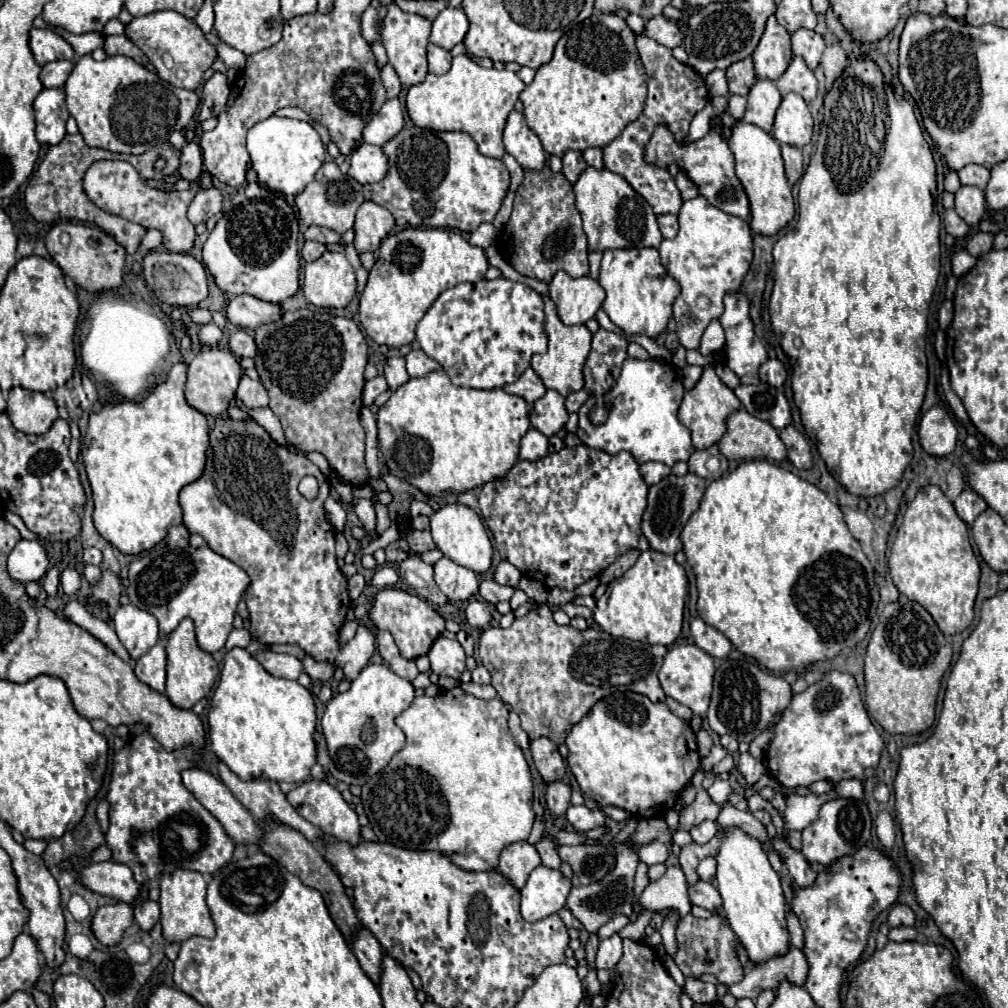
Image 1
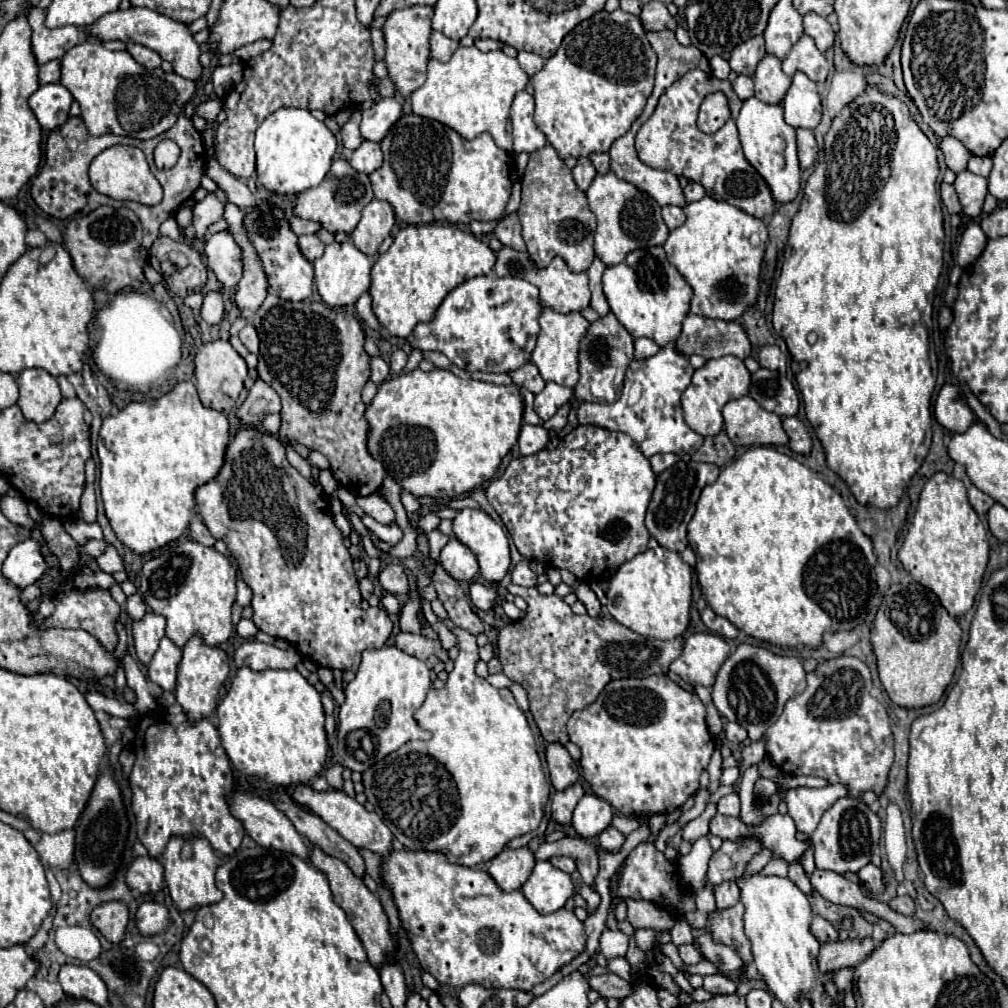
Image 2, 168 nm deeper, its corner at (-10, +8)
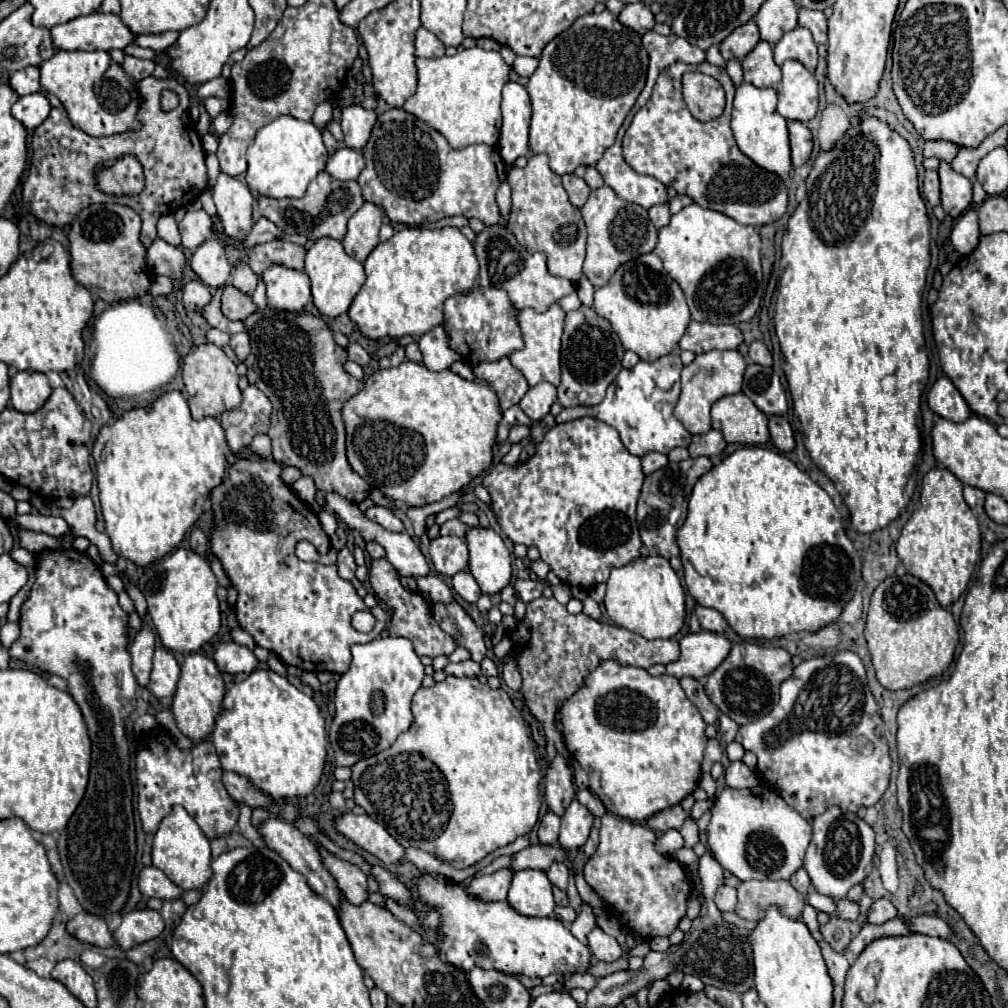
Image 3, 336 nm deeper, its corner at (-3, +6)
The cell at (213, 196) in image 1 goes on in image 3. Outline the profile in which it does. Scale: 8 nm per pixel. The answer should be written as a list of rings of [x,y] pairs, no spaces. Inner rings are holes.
[[[203,209],[187,211],[187,215],[179,223],[179,231],[183,237],[181,245],[189,251],[195,251],[203,241],[213,237],[213,223],[211,223],[211,217]]]

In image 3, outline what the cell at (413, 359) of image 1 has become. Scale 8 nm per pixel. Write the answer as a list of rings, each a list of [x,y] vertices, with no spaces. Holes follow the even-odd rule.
[[[443,325],[419,337],[419,349],[423,353],[423,363],[429,371],[445,371],[455,361],[459,361],[459,353],[451,349],[447,333],[443,331]]]

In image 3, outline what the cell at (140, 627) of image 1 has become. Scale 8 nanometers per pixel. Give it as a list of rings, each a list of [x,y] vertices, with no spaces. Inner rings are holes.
[[[149,629],[139,631],[133,643],[129,645],[129,653],[133,657],[133,675],[141,687],[149,685],[153,651],[155,651],[155,635]]]

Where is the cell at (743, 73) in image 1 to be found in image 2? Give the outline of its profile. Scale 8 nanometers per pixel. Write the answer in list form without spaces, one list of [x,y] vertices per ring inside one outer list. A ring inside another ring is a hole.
[[[752,37],[750,41],[744,41],[742,45],[738,45],[732,51],[730,57],[730,67],[734,73],[738,75],[746,75],[746,77],[754,77],[754,69],[758,67],[758,61],[766,55],[764,51],[764,37]]]

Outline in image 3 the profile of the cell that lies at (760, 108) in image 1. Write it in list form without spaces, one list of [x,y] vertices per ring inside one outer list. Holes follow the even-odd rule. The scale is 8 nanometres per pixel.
[[[759,41],[743,59],[745,81],[757,87],[775,87],[781,79],[781,67],[773,61],[773,47],[767,41]]]

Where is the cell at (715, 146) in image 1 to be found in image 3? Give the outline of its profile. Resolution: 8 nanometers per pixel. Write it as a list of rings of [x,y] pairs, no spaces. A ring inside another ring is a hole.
[[[707,61],[699,65],[673,63],[665,67],[653,87],[651,99],[637,111],[623,137],[623,157],[633,171],[651,175],[665,187],[673,187],[677,193],[689,195],[703,209],[719,211],[743,225],[761,227],[783,217],[787,211],[789,189],[779,175],[761,169],[739,151],[730,127],[733,95],[735,85],[723,67]],[[685,71],[701,71],[723,85],[727,95],[723,115],[703,123],[689,113],[681,93],[681,75]]]

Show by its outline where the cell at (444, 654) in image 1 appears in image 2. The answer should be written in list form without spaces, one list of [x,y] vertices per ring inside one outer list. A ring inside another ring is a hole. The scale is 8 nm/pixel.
[[[458,627],[452,633],[456,635],[458,647],[454,671],[442,689],[430,689],[426,701],[414,713],[418,727],[432,733],[432,739],[408,741],[362,773],[362,783],[376,815],[404,847],[442,851],[452,863],[474,867],[496,857],[514,837],[538,829],[544,817],[544,801],[548,799],[548,783],[540,767],[534,735],[514,695],[510,689],[492,687],[474,673],[478,661],[476,637]]]

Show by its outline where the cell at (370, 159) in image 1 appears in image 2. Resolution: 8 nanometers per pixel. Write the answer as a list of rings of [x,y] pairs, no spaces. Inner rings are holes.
[[[364,141],[352,155],[350,165],[360,173],[372,173],[382,165],[382,149],[380,143]]]

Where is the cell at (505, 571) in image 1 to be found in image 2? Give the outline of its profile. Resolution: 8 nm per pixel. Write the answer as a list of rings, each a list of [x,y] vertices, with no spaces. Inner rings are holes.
[[[522,559],[520,563],[516,563],[510,575],[512,575],[512,583],[516,583],[516,585],[536,587],[536,573],[530,569],[530,565],[528,565],[526,559]]]

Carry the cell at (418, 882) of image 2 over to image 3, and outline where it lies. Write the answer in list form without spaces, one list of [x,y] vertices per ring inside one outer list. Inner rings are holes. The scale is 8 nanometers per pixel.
[[[425,875],[417,879],[419,897],[441,909],[441,931],[445,933],[439,945],[439,957],[463,971],[473,967],[497,969],[501,973],[521,973],[527,977],[547,977],[551,973],[571,975],[587,973],[591,967],[591,951],[577,941],[567,927],[555,917],[523,917],[509,903],[483,903],[467,895],[465,887],[451,887],[447,879]]]

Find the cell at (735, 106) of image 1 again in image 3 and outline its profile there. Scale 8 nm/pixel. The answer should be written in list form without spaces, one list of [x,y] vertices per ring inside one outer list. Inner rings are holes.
[[[729,59],[729,61],[725,63],[725,71],[727,71],[727,73],[729,73],[729,77],[733,79],[735,87],[739,87],[739,85],[741,85],[741,81],[743,81],[743,71],[741,71],[741,61],[739,61],[739,59]]]

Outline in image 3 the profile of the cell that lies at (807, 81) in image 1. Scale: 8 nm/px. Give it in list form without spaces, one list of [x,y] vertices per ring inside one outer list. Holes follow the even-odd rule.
[[[795,27],[787,31],[779,43],[773,47],[775,51],[775,63],[783,65],[787,59],[797,59],[801,61],[807,69],[815,71],[817,65],[817,45],[813,41],[811,31],[805,27]]]

